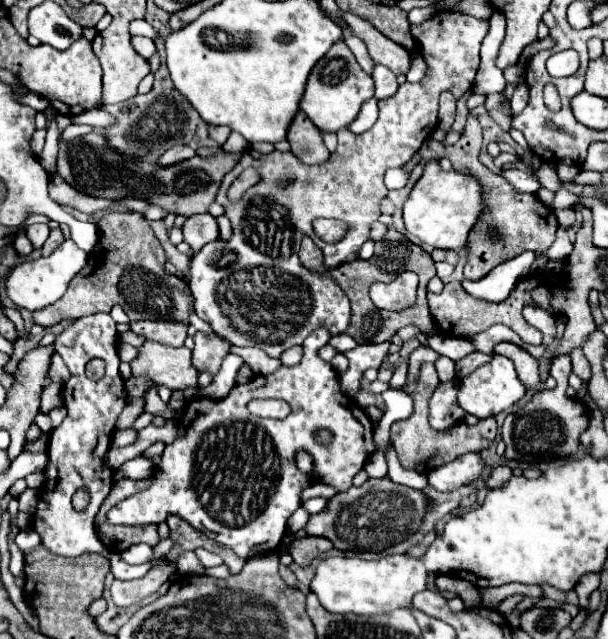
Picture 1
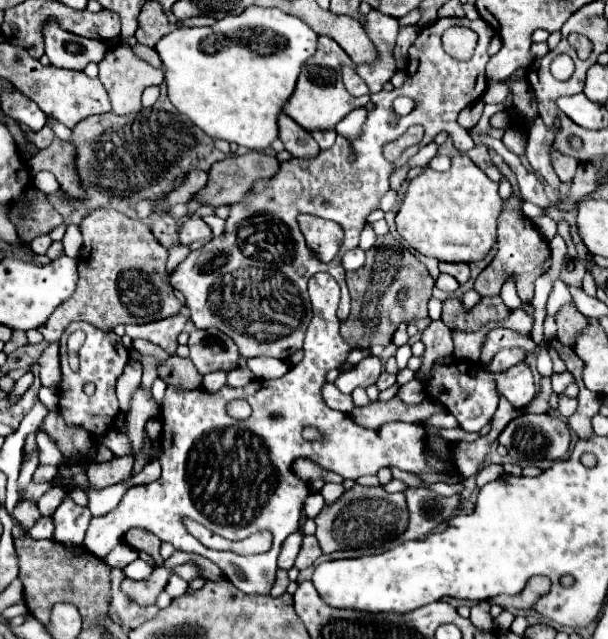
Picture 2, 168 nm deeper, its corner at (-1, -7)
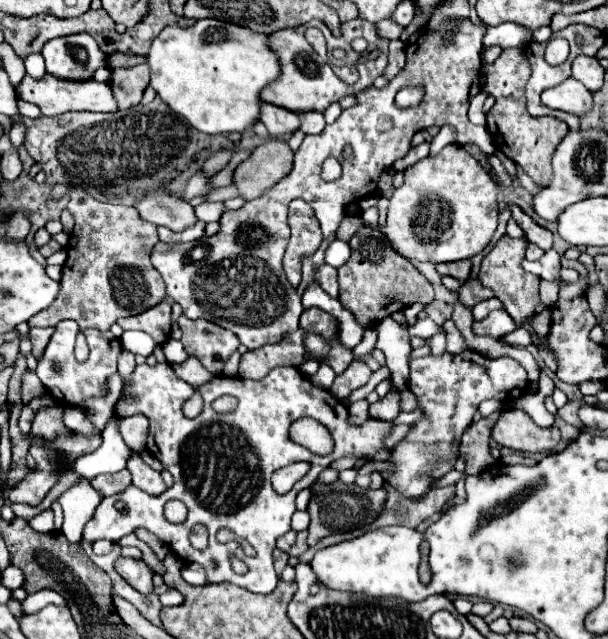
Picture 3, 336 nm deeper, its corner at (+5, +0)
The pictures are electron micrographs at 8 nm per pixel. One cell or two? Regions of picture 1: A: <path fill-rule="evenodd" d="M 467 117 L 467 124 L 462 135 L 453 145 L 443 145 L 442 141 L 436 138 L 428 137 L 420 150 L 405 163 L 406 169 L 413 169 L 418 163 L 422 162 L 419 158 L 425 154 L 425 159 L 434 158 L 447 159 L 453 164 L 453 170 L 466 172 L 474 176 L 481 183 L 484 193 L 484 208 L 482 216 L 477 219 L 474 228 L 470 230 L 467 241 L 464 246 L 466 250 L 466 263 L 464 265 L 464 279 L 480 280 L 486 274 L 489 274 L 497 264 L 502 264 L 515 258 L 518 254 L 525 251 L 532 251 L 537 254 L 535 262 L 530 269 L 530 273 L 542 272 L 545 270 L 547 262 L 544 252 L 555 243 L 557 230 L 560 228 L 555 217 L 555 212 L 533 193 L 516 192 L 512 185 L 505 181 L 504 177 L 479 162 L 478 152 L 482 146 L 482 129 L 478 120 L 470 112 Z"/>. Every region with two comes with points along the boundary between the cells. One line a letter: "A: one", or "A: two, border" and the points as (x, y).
A: one

